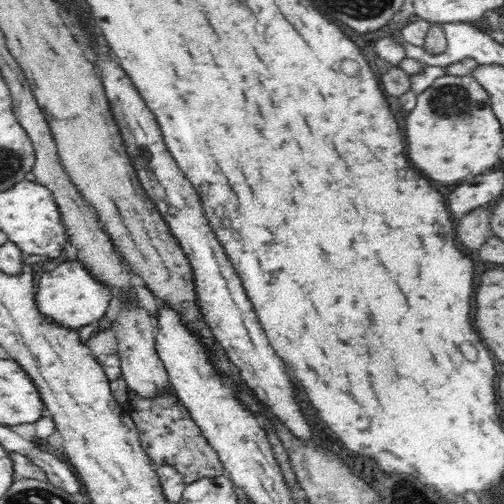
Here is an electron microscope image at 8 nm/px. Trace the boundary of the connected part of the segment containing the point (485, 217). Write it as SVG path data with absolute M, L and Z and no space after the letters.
M492 203L479 206L472 212L465 214L462 220L458 222L456 238L466 250L478 251L488 238L494 236L490 226L491 206Z

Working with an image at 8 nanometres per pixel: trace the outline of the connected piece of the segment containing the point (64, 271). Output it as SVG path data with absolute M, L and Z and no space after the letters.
M62 258L62 262L52 271L41 272L35 286L36 307L46 321L60 327L78 330L105 315L112 293L108 287L96 281L90 271L76 259L69 262Z

